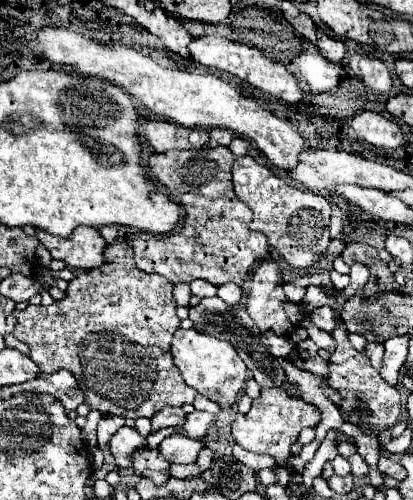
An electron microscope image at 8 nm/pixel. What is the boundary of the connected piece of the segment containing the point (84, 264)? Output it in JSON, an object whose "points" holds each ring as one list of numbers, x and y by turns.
{"points":[[79,226,71,238,59,238,49,232,37,230,37,238,53,258,63,260,69,268,93,270,99,268,99,264,107,262,103,256,107,242,95,228]]}

